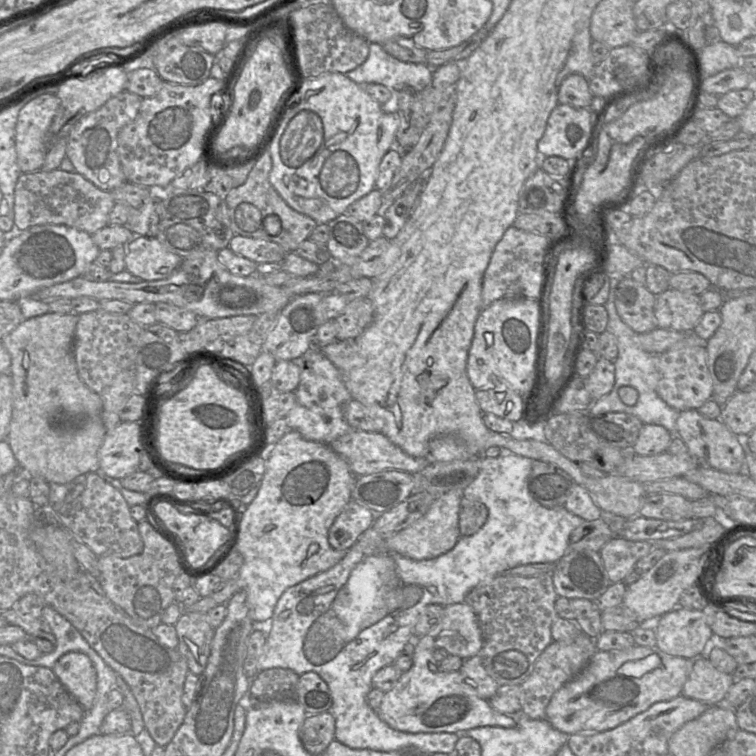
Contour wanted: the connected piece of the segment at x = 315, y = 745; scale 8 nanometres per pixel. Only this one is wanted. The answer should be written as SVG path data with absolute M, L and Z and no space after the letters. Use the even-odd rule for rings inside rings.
M331 712L307 715L300 727L300 739L308 752L322 754L335 739L335 718Z

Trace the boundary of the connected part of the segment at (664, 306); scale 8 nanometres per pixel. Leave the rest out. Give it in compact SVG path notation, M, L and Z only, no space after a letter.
M672 288L656 295L657 328L692 333L704 313L699 295Z

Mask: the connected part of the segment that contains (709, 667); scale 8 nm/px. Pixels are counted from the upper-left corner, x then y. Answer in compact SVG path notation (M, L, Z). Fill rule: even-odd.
M706 656L692 660L692 667L682 689L682 695L708 706L722 705L734 683L732 674L716 669Z

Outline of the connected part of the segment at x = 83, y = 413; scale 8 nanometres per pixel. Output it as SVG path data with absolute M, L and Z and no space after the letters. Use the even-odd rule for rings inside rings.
M46 314L24 319L2 339L11 356L10 375L13 380L13 411L7 436L19 468L30 478L42 477L49 483L66 484L77 476L100 470L98 452L107 432L102 421L100 396L81 380L73 353L77 314ZM67 415L58 423L58 417Z

